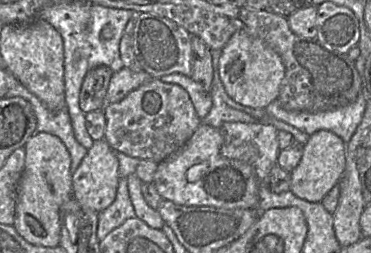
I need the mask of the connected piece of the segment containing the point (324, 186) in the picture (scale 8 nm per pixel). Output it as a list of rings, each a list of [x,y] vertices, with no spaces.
[[[327,130],[317,131],[304,144],[303,155],[291,172],[291,192],[309,202],[321,202],[330,190],[339,183],[346,169],[346,143]]]

